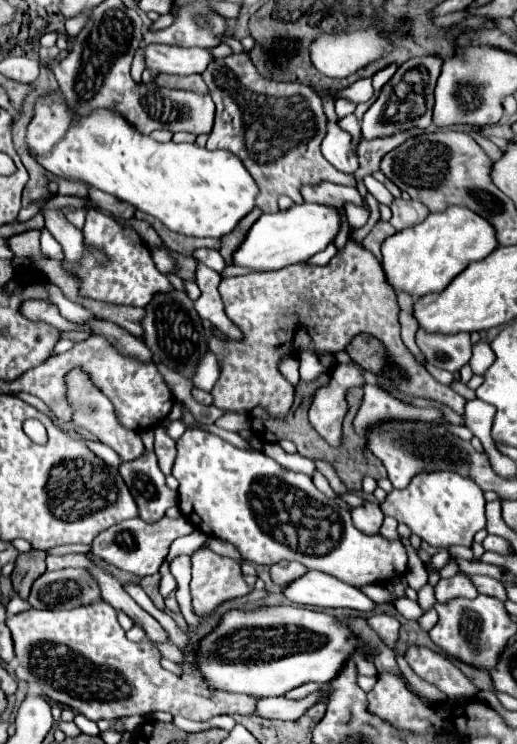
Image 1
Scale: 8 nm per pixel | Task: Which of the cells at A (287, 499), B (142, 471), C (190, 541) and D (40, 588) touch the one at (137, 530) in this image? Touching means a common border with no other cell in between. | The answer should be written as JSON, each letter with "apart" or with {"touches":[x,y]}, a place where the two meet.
{"A":{"touches":[189,522]},"B":{"touches":[148,521]},"C":{"touches":[174,541]},"D":"apart"}

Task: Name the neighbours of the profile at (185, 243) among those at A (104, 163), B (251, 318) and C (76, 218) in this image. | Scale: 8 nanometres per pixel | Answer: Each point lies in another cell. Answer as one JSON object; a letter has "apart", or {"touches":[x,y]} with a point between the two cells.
{"A":{"touches":[171,229]},"B":"apart","C":"apart"}

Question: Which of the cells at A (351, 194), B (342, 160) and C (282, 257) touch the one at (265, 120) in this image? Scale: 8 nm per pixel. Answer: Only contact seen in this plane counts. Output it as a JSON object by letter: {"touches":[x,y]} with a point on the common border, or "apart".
{"A":{"touches":[320,183]},"B":{"touches":[325,157]},"C":{"touches":[270,212]}}

